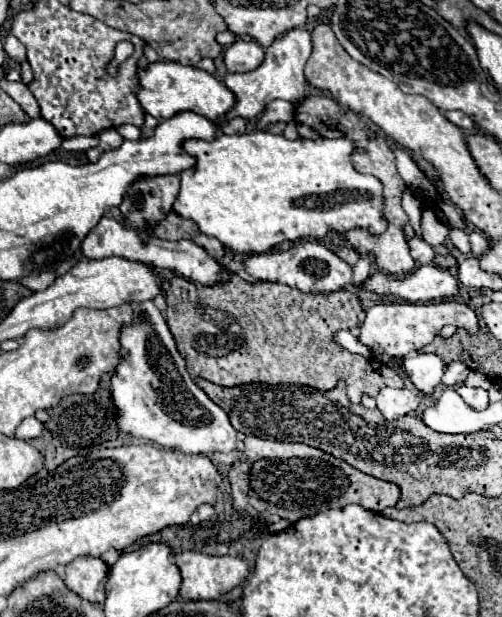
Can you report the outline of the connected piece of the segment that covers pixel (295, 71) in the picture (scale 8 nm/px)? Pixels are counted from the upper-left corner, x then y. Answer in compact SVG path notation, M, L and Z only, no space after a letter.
M291 28L285 30L281 36L275 38L275 42L265 50L265 60L259 68L245 72L245 74L227 74L225 86L235 94L237 102L235 108L225 118L255 118L263 112L265 104L271 100L287 100L287 102L299 102L305 98L307 80L303 76L305 62L311 56L311 32L305 28Z

